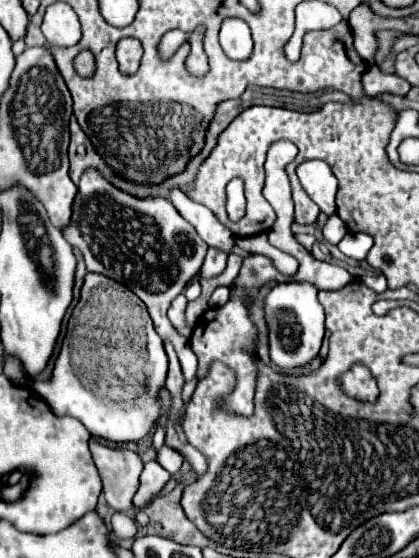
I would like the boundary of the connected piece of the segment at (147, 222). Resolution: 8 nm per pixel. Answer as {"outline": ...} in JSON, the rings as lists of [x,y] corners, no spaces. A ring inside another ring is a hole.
{"outline":[[[89,169],[79,181],[79,191],[73,201],[73,217],[63,235],[73,247],[81,249],[89,271],[127,285],[127,289],[131,289],[147,305],[155,331],[165,341],[173,343],[185,379],[193,379],[197,373],[197,357],[191,351],[189,341],[169,323],[167,309],[169,303],[183,293],[187,281],[199,273],[207,243],[177,213],[173,203],[161,197],[137,199],[127,195],[105,181],[101,173]]]}

